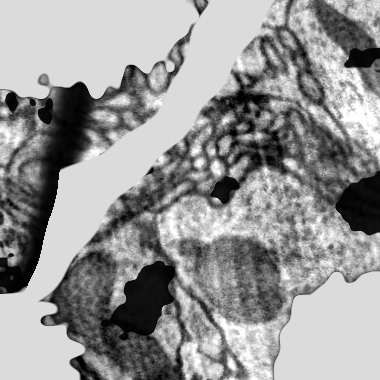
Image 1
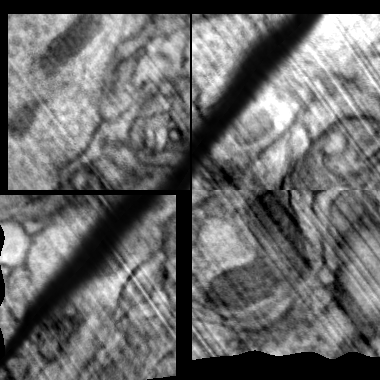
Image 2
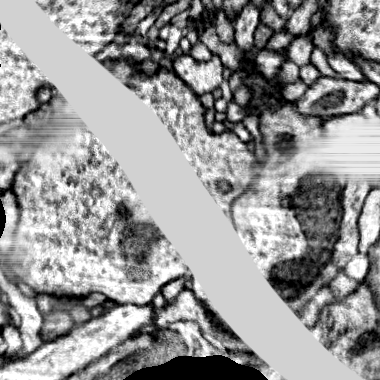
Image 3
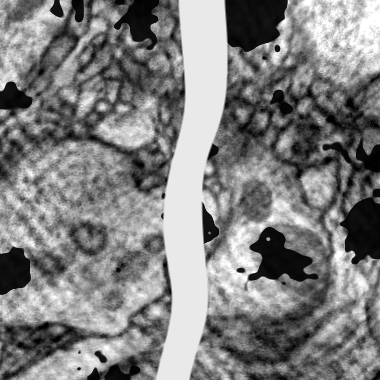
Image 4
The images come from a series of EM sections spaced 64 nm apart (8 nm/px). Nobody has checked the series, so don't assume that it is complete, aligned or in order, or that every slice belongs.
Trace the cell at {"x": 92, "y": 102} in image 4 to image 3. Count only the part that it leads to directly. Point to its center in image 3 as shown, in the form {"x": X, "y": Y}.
{"x": 176, "y": 34}

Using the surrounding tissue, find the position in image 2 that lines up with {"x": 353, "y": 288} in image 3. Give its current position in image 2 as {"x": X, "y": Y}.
{"x": 325, "y": 292}

